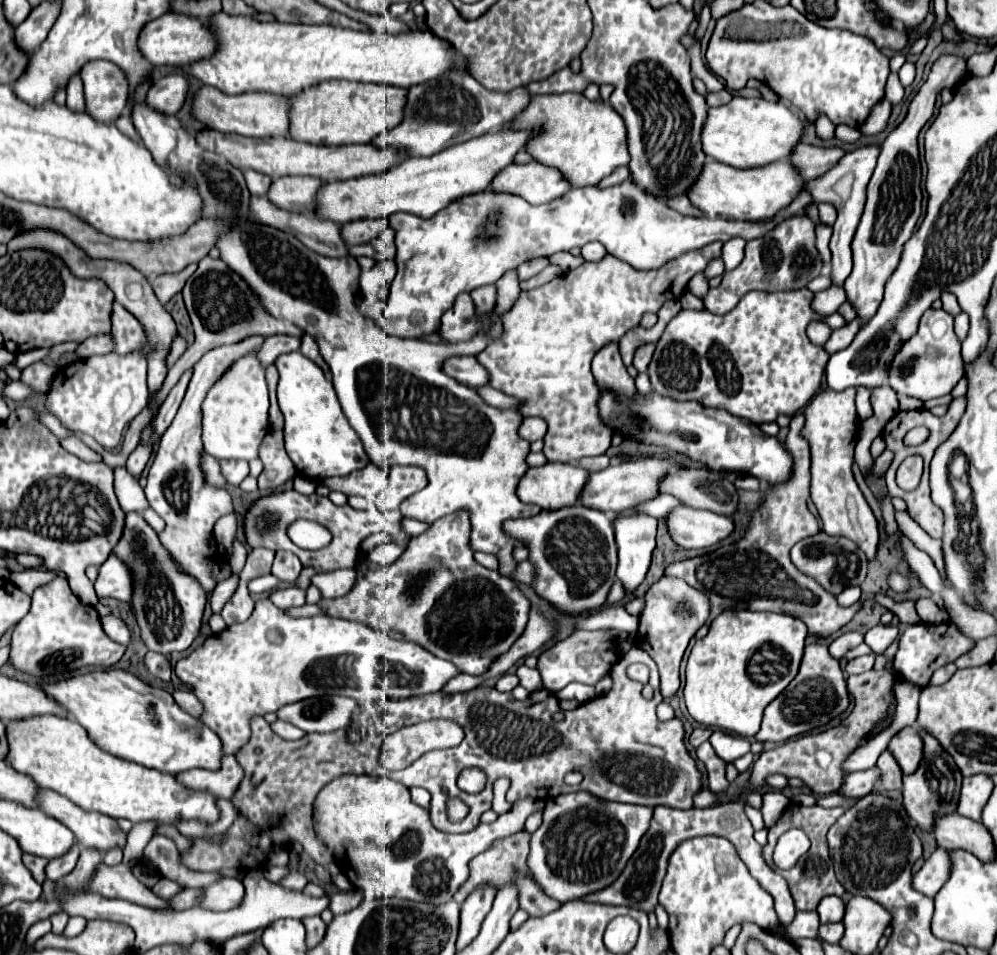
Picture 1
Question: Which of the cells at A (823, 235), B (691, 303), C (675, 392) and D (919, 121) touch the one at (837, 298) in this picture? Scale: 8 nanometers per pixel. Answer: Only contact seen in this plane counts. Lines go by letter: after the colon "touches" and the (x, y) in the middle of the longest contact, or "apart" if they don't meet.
A: apart
B: apart
C: touches (814, 308)
D: touches (845, 292)

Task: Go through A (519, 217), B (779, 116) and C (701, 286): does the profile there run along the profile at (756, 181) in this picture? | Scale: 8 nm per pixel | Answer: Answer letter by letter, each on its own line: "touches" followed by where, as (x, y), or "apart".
A: touches (737, 220)
B: touches (745, 168)
C: apart

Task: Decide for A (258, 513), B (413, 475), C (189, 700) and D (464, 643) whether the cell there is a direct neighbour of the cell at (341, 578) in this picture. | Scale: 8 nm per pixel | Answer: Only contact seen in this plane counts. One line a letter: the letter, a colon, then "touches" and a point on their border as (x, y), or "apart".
A: touches (339, 568)
B: apart
C: apart
D: touches (349, 591)

